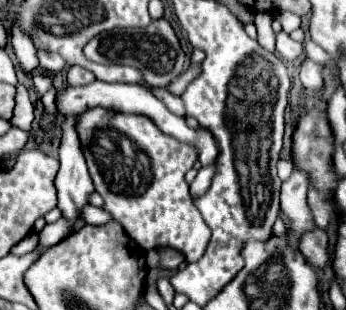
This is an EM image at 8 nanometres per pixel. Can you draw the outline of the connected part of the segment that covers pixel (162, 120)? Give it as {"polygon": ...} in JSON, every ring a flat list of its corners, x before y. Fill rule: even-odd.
{"polygon":[[94,80,86,86,66,86,64,90,60,90,56,94,56,106,58,106,58,112,60,114,80,114,82,108,90,108,90,106,104,106,104,108,114,108,118,112,138,112,138,114,146,114,148,118,152,118,160,130,164,130,166,134,178,138,178,140,184,140,184,142,190,142,194,146,198,146,200,154,198,154,198,160,202,166,210,166,214,164,216,156,218,156,218,150,216,150,216,140,214,136,208,132,208,130,192,130,186,126,186,120,182,116,176,116,172,114,162,100,158,100,148,88,144,86,138,86,138,84,108,84,108,82,100,82,100,80]]}

